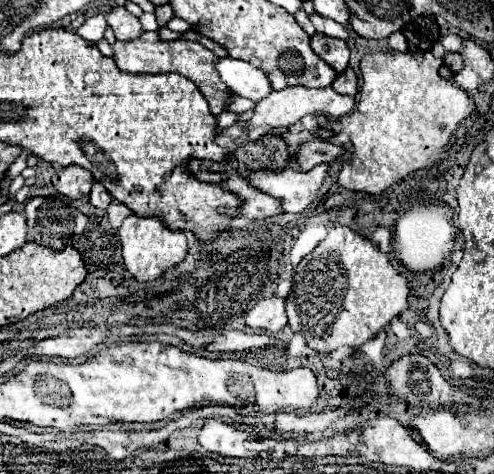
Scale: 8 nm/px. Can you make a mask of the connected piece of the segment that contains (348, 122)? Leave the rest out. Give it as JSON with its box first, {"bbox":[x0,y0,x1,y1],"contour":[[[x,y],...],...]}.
{"bbox":[318,51,474,195],"contour":[[[372,51],[362,57],[360,71],[364,83],[356,113],[332,121],[322,115],[318,117],[318,127],[336,133],[344,131],[354,145],[354,153],[344,163],[338,177],[344,189],[378,195],[400,177],[442,159],[454,129],[474,111],[474,103],[466,91],[438,75],[440,67],[442,59],[434,57],[430,51],[420,55]]]}

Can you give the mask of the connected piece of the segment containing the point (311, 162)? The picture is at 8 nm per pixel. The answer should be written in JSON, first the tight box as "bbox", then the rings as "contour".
{"bbox":[294,139,344,171],"contour":[[[320,139],[306,141],[298,145],[298,149],[294,151],[294,163],[298,169],[308,171],[320,163],[332,163],[342,153],[344,153],[344,147],[338,147],[330,141],[320,141]]]}

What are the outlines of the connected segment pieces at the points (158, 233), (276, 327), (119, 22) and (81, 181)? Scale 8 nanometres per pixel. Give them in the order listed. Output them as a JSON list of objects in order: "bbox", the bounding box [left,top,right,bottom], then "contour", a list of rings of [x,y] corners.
[{"bbox":[118,215,186,281],"contour":[[[128,215],[124,223],[118,229],[120,241],[122,241],[122,257],[126,269],[138,279],[138,281],[152,281],[160,277],[166,269],[172,265],[178,265],[186,257],[186,235],[184,231],[170,231],[162,219],[154,217],[138,217],[138,215]]]},{"bbox":[246,295,286,333],"contour":[[[270,295],[254,301],[246,309],[246,325],[252,329],[264,329],[270,333],[280,331],[286,325],[284,299],[278,295]]]},{"bbox":[104,7,142,41],"contour":[[[112,7],[110,11],[104,13],[104,17],[106,17],[108,27],[112,27],[116,39],[120,39],[120,41],[136,39],[142,33],[138,17],[130,15],[124,7]]]},{"bbox":[52,165,94,199],"contour":[[[70,165],[70,167],[60,167],[54,177],[52,177],[54,187],[70,197],[70,199],[82,199],[88,197],[92,185],[94,185],[94,177],[90,175],[90,171],[78,167],[78,165]]]}]

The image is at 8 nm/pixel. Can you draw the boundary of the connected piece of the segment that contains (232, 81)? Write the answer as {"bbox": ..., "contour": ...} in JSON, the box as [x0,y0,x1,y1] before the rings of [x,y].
{"bbox":[214,57,272,101],"contour":[[[222,57],[214,65],[216,65],[216,71],[220,73],[220,79],[236,95],[258,101],[272,91],[268,77],[260,69],[252,67],[246,61],[238,61],[238,59],[232,59],[232,57]]]}

